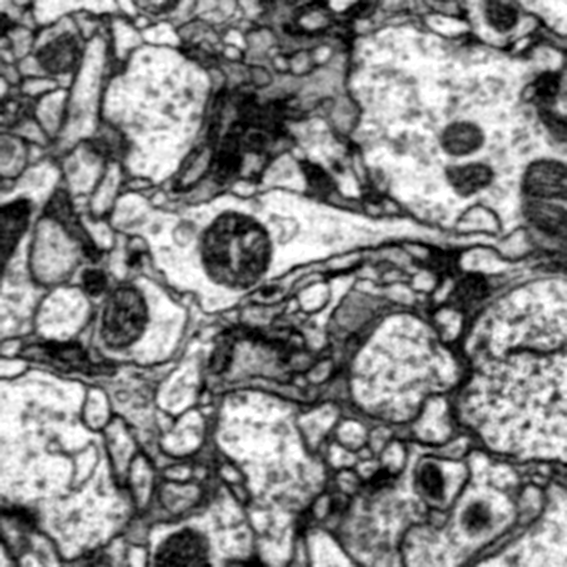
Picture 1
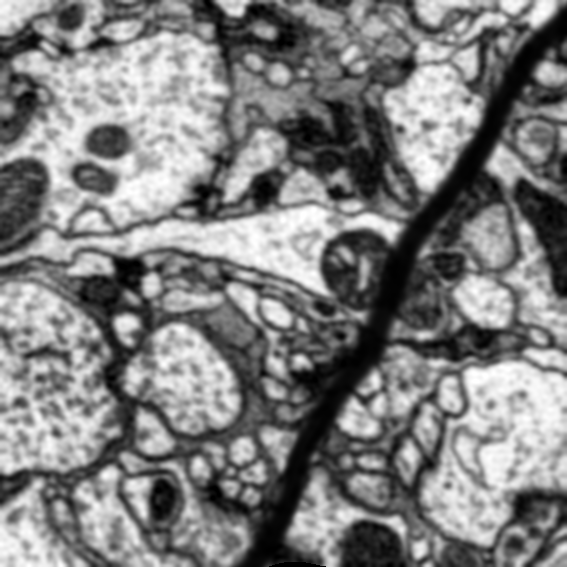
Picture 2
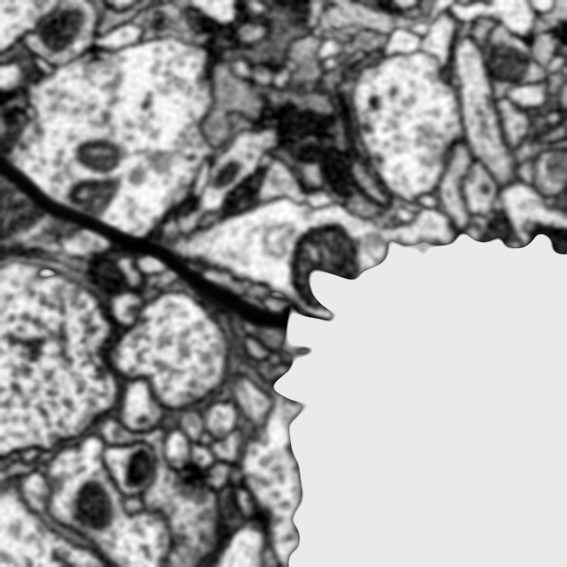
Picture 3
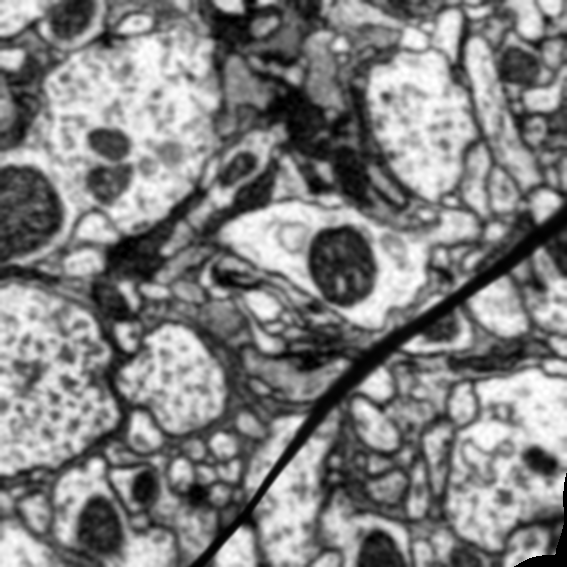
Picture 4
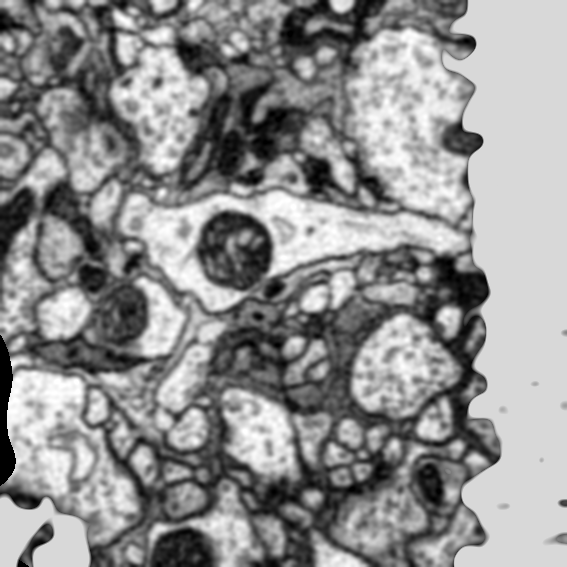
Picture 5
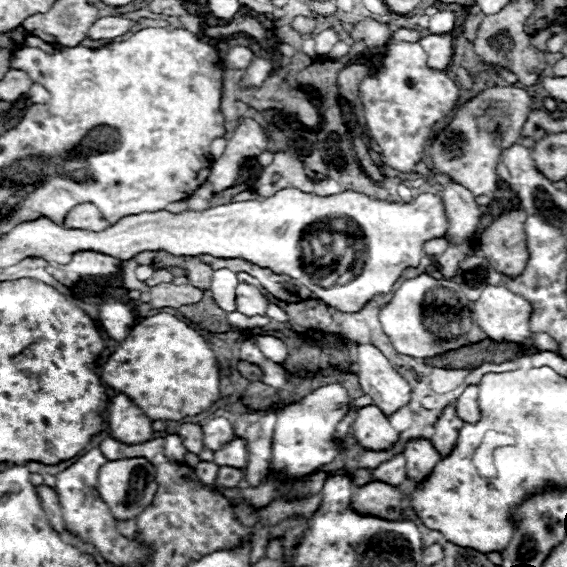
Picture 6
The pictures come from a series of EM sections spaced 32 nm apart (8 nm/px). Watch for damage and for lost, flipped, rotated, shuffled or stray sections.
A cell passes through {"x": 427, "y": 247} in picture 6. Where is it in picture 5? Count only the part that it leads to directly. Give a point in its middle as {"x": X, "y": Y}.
{"x": 134, "y": 248}

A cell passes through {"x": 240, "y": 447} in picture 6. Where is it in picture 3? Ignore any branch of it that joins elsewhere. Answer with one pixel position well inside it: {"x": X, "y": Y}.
{"x": 229, "y": 450}

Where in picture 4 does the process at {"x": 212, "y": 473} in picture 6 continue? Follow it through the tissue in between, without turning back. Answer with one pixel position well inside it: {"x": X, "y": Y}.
{"x": 206, "y": 474}

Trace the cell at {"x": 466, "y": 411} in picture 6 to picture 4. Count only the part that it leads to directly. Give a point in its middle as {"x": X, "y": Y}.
{"x": 463, "y": 407}

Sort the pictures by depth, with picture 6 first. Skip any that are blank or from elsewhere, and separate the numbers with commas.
6, 5, 2, 1, 3, 4

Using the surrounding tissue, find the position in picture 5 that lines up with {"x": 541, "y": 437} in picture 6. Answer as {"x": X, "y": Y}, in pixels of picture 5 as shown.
{"x": 25, "y": 437}

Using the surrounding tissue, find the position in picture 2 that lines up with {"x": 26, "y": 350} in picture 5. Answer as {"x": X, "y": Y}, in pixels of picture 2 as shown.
{"x": 525, "y": 340}

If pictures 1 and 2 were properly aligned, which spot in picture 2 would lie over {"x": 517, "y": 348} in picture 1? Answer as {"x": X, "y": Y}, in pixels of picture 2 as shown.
{"x": 56, "y": 353}

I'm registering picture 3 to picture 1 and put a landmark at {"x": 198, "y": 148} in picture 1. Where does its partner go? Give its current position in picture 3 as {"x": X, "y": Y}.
{"x": 363, "y": 159}

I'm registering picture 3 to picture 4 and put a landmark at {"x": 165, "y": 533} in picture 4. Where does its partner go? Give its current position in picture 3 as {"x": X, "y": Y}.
{"x": 158, "y": 514}

